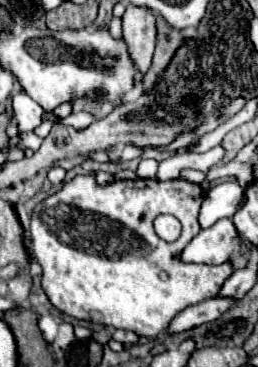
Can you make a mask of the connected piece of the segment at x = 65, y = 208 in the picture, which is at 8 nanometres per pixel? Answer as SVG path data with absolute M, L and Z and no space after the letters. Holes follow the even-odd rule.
M93 174L75 176L61 190L39 202L31 214L31 234L35 258L43 268L41 286L51 304L77 318L89 320L107 328L131 330L139 336L155 338L169 326L169 322L185 308L213 298L221 290L225 278L233 274L231 262L221 266L193 266L177 262L177 254L201 230L197 226L197 210L201 206L203 190L199 184L187 180L115 180L111 184L97 184ZM159 214L171 214L181 222L181 236L175 242L165 242L155 234L153 220Z

